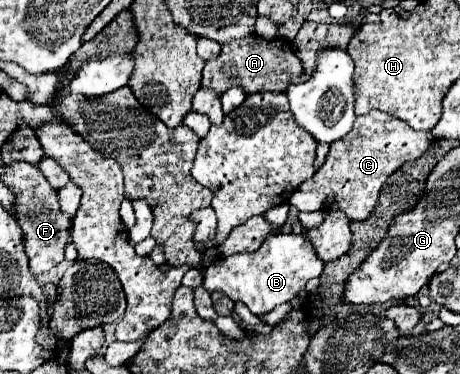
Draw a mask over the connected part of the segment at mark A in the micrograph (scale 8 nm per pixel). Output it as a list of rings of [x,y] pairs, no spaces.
[[[249,36],[241,42],[223,44],[221,54],[215,60],[209,60],[203,68],[203,90],[213,90],[217,96],[227,92],[231,86],[239,86],[245,94],[257,92],[285,92],[299,76],[303,74],[301,60],[297,58],[293,44],[283,38],[265,40],[261,36]]]

